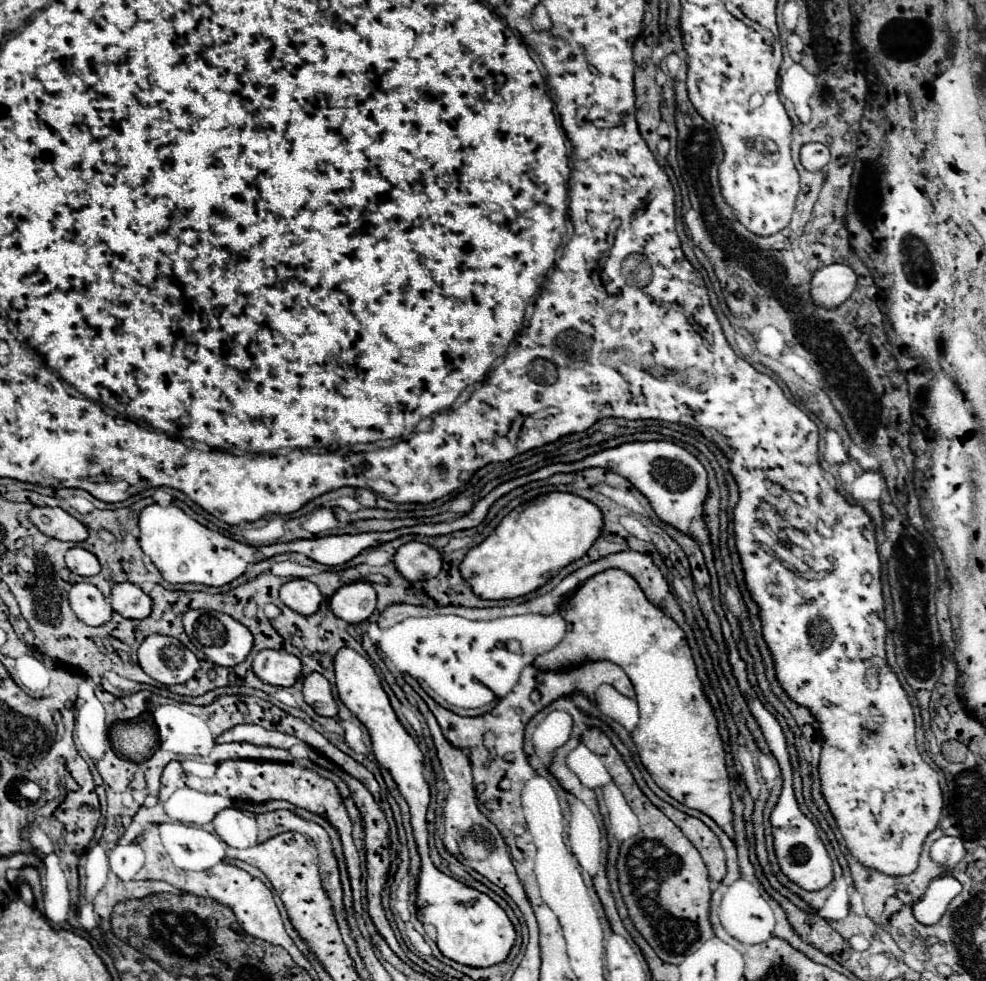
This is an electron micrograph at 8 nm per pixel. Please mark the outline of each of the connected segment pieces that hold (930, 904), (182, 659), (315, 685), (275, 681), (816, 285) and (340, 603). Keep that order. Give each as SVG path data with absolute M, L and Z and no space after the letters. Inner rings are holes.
M950 875L933 880L920 901L914 905L914 917L924 925L938 923L952 899L961 891L961 883Z
M166 635L146 637L138 649L138 661L144 673L162 685L186 683L200 667L190 649L186 649L178 639Z
M310 673L304 679L304 701L318 715L324 715L324 717L336 717L338 715L338 705L332 697L330 683L320 673Z
M264 649L254 657L254 663L252 663L252 671L256 673L258 679L280 687L294 685L298 681L300 669L302 669L300 659L286 653L284 649L278 649L278 651Z
M834 263L814 273L810 281L810 297L818 307L836 309L852 295L854 287L856 287L854 271L844 263Z
M362 581L344 585L330 597L330 609L346 623L362 623L376 609L376 591L370 587L370 583Z

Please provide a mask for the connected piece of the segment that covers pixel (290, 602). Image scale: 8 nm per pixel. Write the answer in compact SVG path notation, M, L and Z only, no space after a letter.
M292 579L282 585L280 599L286 607L300 615L312 615L318 611L324 595L320 589L308 579Z

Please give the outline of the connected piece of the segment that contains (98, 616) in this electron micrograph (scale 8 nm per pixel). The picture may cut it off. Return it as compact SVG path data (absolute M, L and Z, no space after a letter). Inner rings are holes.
M74 583L68 601L76 617L86 625L104 625L112 617L112 607L108 599L90 583Z

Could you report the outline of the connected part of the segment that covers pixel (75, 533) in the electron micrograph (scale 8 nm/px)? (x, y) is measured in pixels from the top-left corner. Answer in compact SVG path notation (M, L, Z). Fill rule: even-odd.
M32 507L30 521L38 527L38 531L58 541L78 543L88 537L88 529L60 507Z

